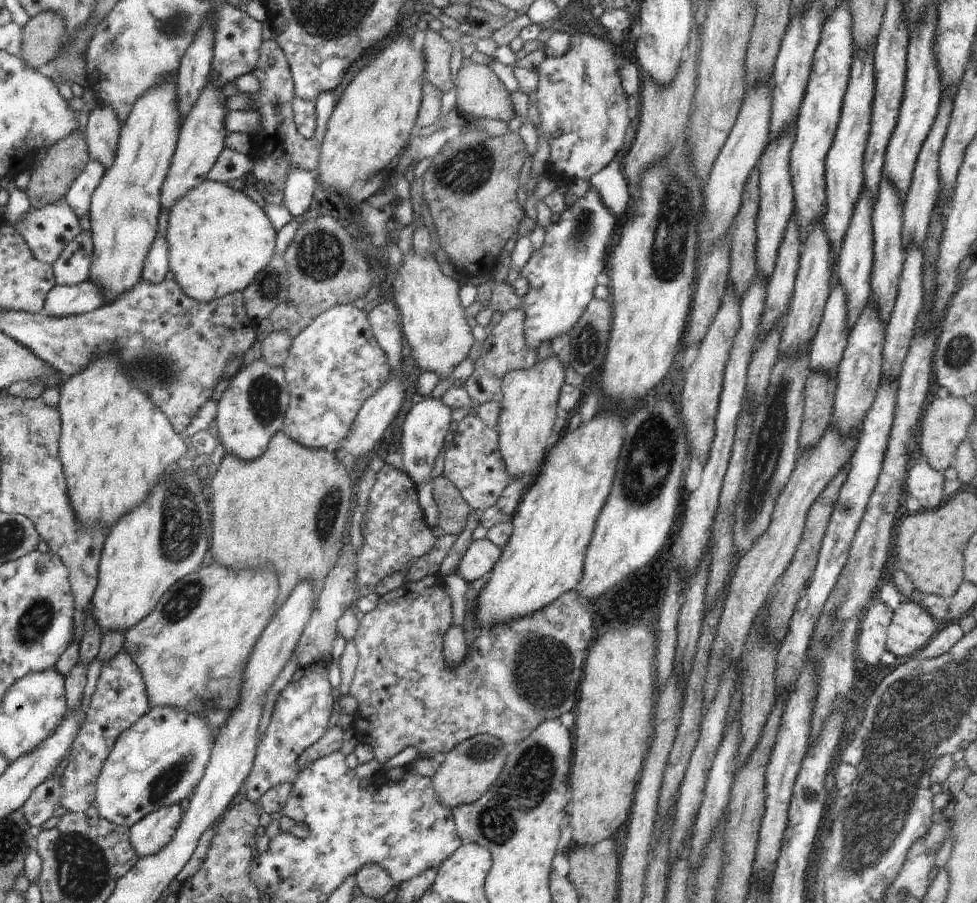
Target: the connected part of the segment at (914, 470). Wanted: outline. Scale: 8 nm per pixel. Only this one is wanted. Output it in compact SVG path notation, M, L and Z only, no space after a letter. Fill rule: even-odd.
M927 462L915 464L907 470L904 484L906 496L914 496L921 510L938 508L946 499L943 496L944 475Z

